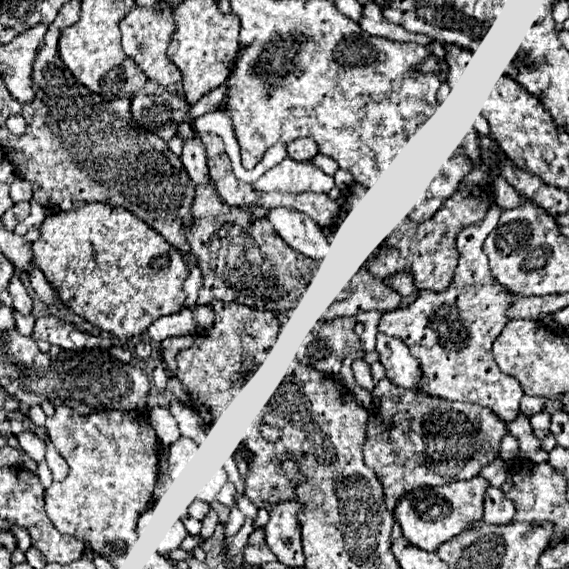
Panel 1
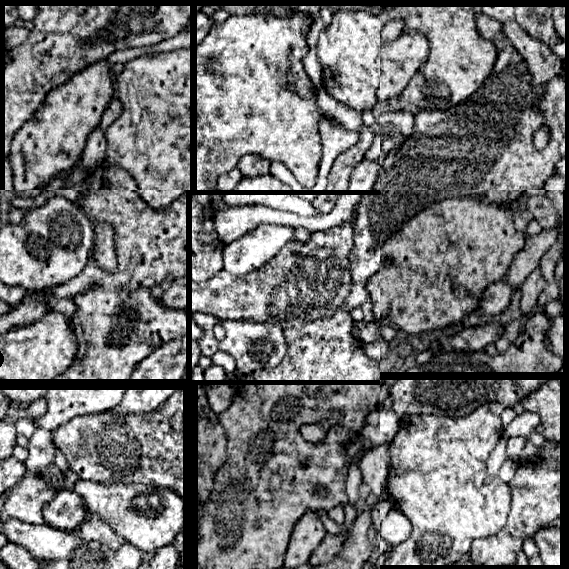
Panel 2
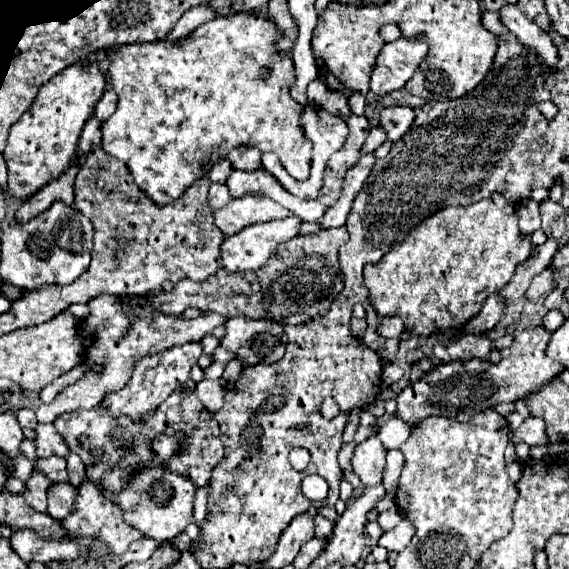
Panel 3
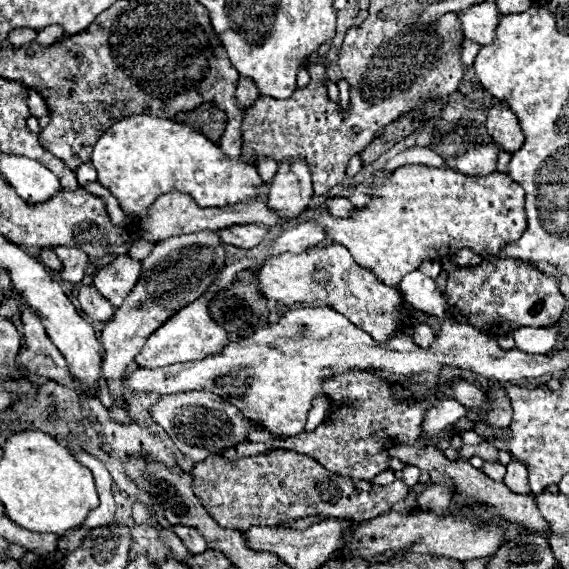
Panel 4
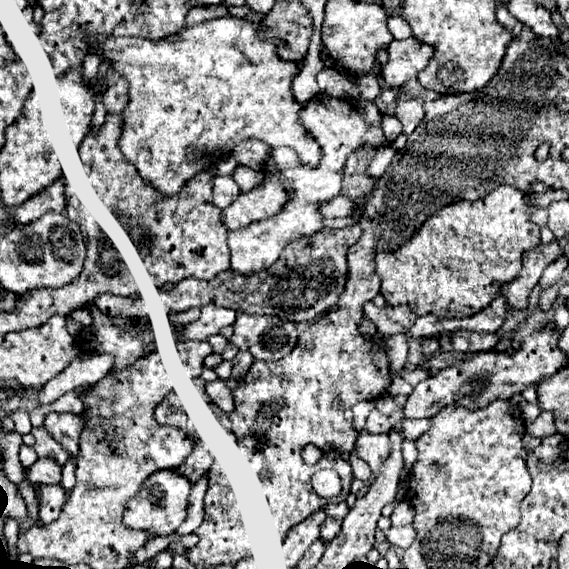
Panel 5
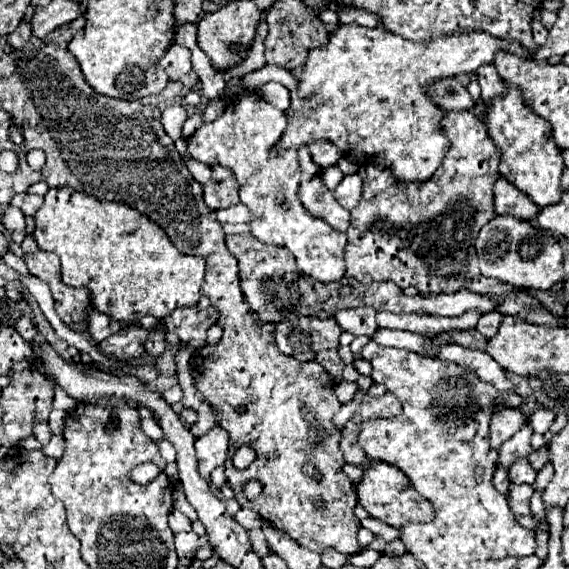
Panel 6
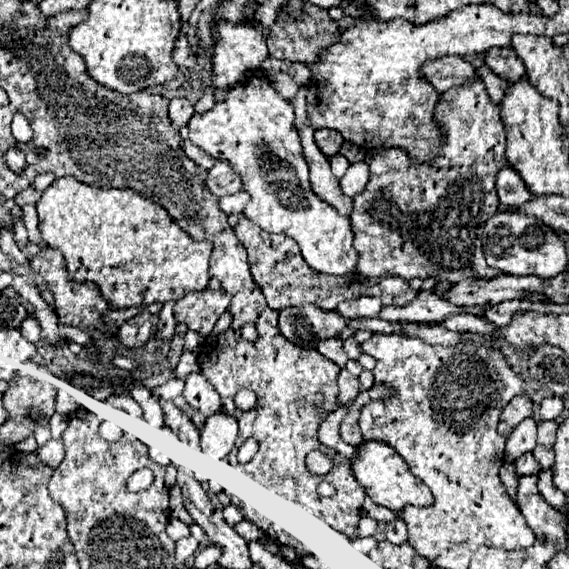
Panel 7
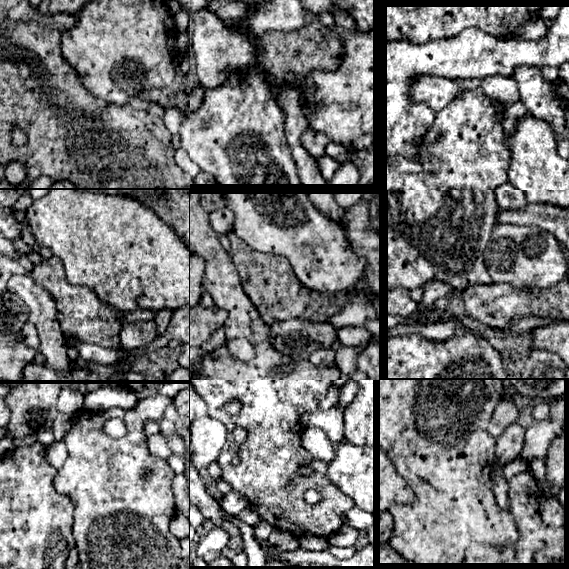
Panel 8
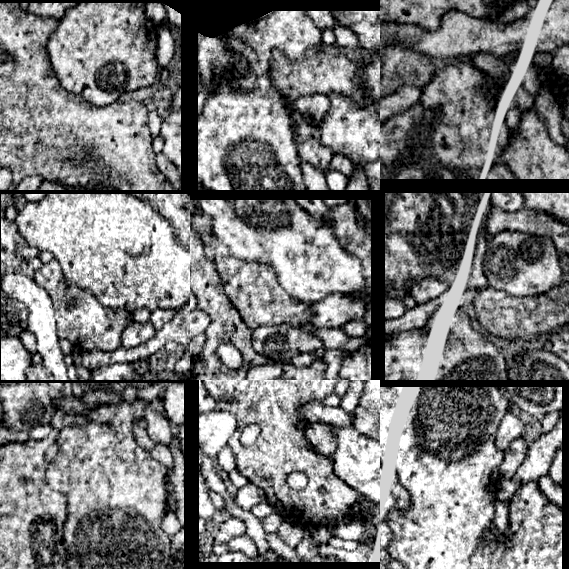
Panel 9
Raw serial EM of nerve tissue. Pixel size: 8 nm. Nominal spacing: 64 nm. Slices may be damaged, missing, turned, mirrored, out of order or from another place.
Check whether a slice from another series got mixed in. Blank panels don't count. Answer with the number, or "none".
4

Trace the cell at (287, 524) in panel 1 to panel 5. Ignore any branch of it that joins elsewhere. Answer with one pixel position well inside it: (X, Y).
(305, 534)

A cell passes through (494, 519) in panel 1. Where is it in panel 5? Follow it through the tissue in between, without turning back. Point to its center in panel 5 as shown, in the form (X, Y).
(51, 498)

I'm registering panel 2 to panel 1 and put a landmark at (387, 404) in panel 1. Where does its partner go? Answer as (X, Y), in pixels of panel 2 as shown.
(178, 411)

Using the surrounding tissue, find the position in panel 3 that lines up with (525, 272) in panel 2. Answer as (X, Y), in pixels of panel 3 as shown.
(531, 280)

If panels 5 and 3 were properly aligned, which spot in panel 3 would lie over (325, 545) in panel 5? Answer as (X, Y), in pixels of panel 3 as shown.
(312, 550)

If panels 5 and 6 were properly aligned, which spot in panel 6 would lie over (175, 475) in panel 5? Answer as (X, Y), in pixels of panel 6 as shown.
(384, 471)

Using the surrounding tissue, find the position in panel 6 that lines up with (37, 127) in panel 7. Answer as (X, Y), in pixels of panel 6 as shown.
(33, 135)

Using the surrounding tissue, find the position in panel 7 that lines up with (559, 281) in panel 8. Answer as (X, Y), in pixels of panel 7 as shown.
(557, 272)

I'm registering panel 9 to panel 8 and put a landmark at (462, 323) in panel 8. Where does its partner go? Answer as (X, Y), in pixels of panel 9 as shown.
(467, 330)

